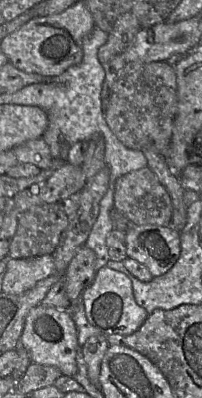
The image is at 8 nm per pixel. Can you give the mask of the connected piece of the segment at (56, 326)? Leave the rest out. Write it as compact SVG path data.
M42 304L30 310L20 337L20 345L28 352L32 363L54 366L62 375L74 377L78 371L76 356L80 351L75 322L70 312Z

